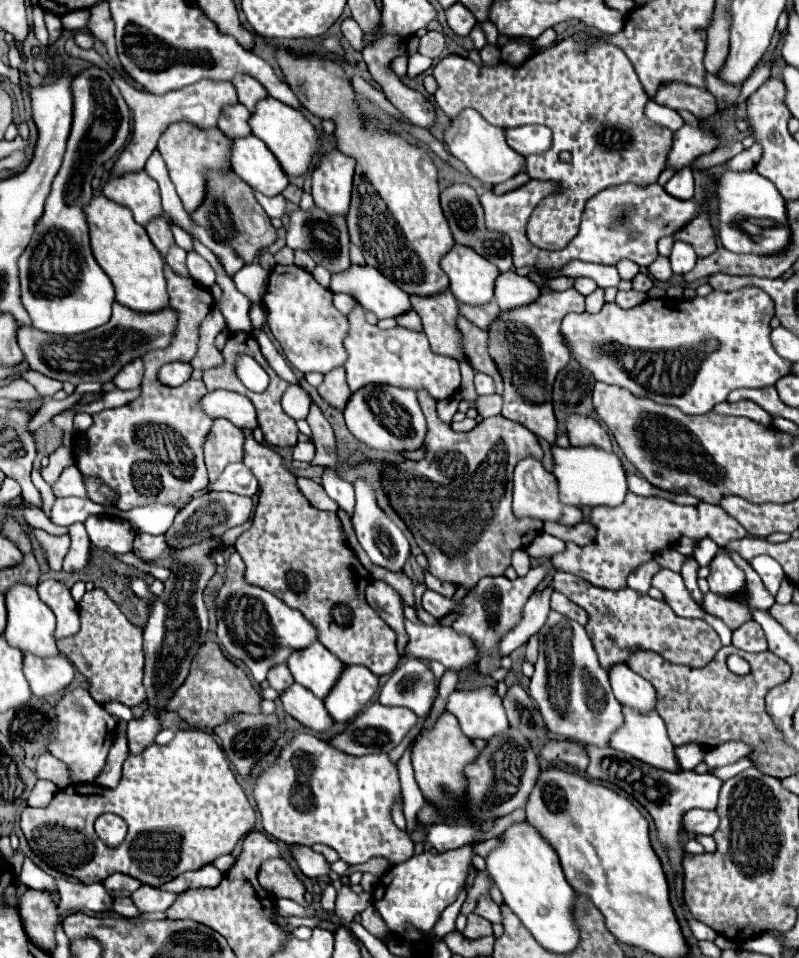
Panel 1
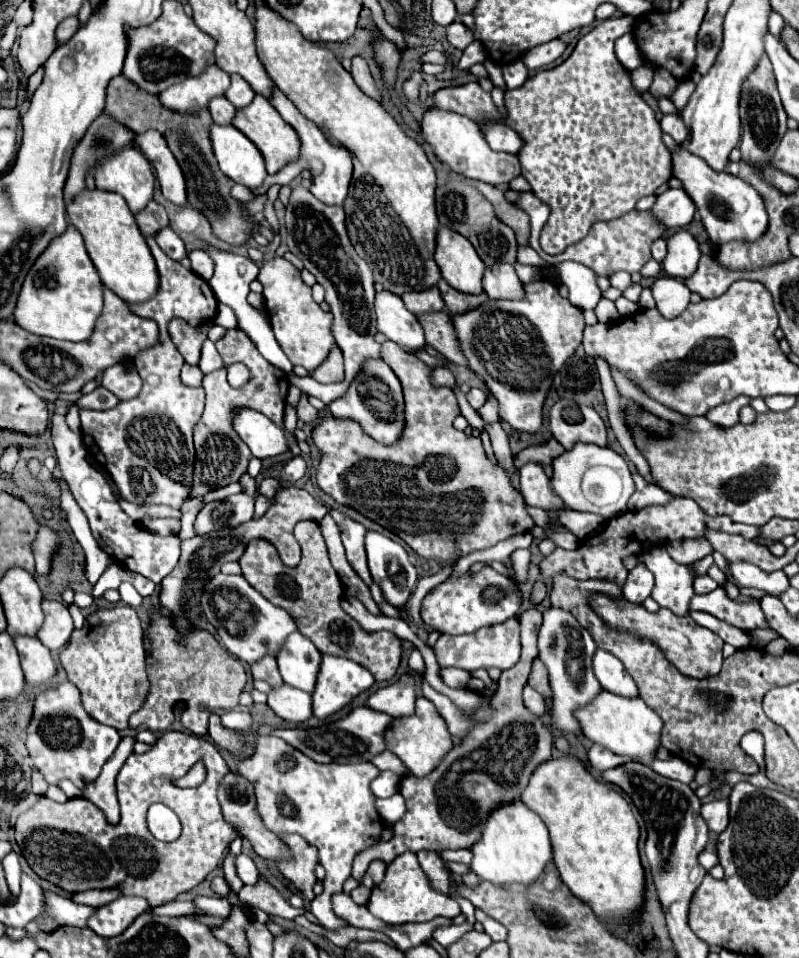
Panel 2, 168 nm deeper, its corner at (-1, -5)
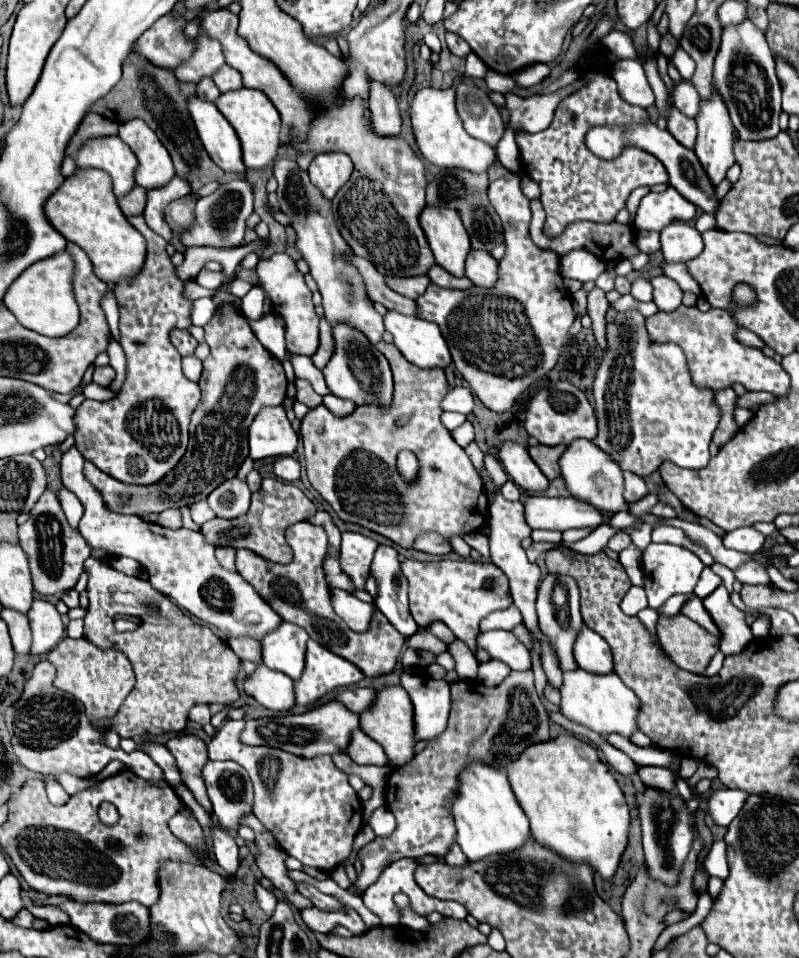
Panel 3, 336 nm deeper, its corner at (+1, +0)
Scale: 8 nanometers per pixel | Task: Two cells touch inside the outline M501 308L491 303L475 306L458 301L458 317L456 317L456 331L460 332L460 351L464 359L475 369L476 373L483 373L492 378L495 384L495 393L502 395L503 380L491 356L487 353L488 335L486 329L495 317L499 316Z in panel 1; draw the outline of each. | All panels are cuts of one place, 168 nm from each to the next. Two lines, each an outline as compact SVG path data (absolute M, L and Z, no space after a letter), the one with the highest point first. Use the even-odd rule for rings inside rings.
M458 301L458 315L467 318L471 324L479 329L486 330L488 324L491 324L491 321L495 320L495 317L499 316L500 313L501 308L495 301L481 306Z
M460 315L456 317L455 324L456 331L460 332L460 351L463 351L465 361L469 362L476 373L481 372L492 378L496 387L495 393L502 395L503 380L495 362L488 356L486 330L477 328Z

